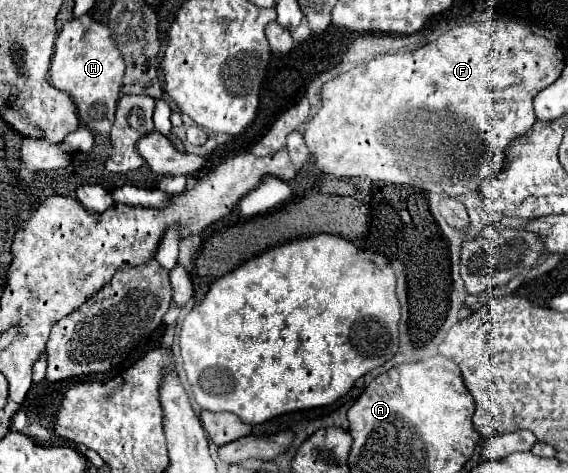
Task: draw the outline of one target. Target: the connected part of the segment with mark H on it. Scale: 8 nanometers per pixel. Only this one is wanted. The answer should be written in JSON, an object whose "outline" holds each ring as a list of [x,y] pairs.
{"outline":[[[81,16],[63,26],[55,42],[55,54],[51,58],[49,68],[49,82],[57,90],[71,96],[73,104],[77,106],[81,124],[87,126],[93,134],[99,134],[101,138],[109,138],[123,74],[123,54],[115,46],[111,32],[105,24],[95,22],[91,16]]]}

